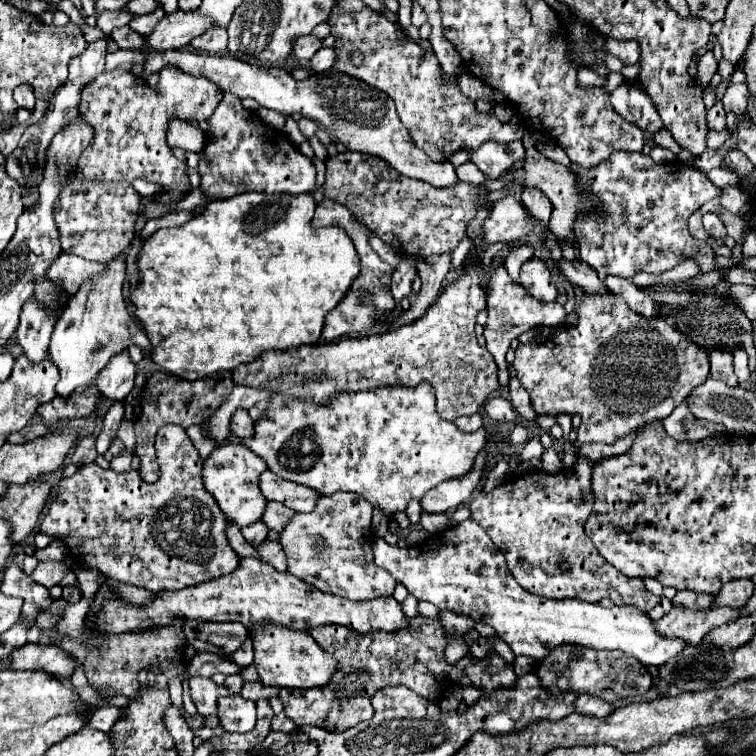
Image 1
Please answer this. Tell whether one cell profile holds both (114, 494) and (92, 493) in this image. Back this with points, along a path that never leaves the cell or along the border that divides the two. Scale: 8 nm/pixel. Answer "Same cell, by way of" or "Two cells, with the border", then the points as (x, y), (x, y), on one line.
Same cell, by way of (99, 495)

